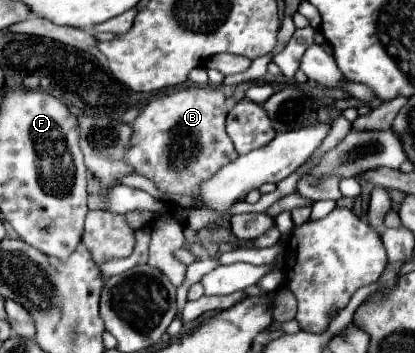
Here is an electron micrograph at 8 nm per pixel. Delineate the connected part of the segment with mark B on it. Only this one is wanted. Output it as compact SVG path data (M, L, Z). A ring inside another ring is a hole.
M180 88L148 102L132 122L132 138L124 162L136 174L152 180L168 194L198 194L202 182L216 170L238 158L232 140L224 130L228 108L220 88Z

